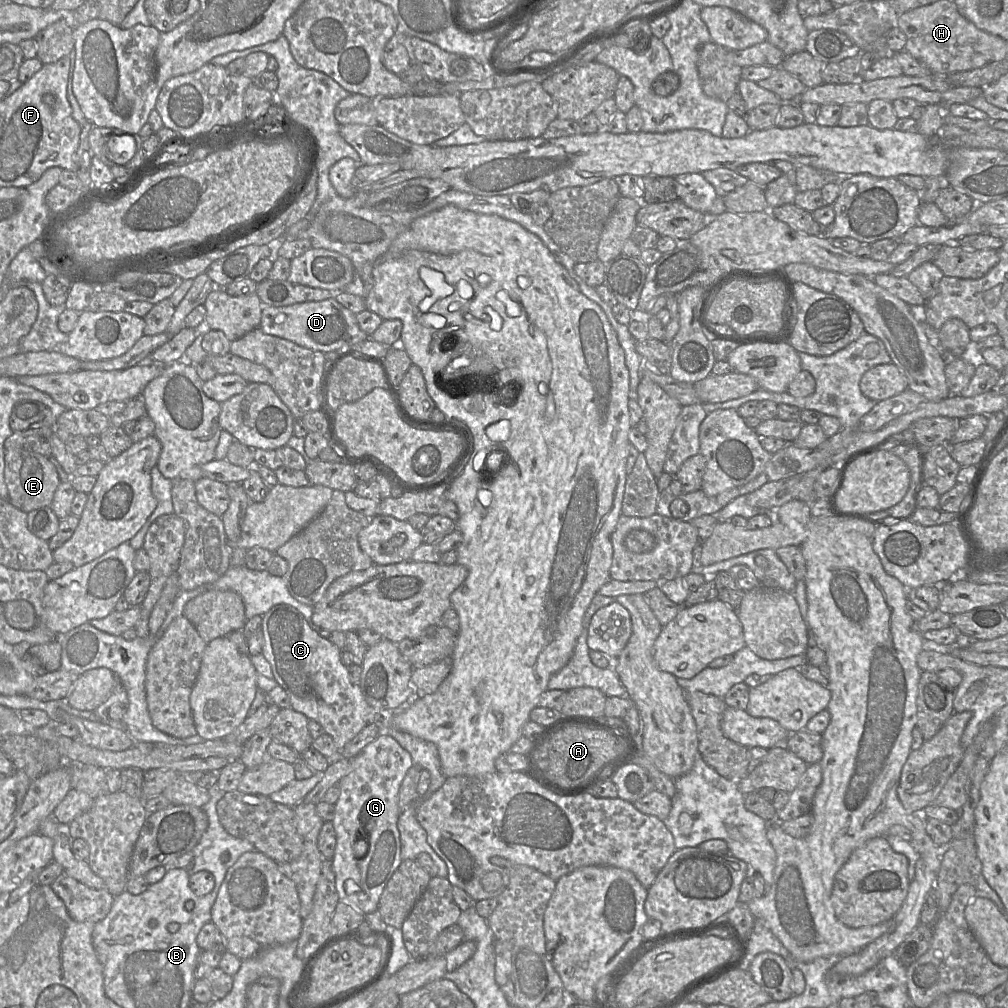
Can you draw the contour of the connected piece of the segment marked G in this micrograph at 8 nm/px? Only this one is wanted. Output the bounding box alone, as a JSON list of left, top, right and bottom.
[332,734,414,915]

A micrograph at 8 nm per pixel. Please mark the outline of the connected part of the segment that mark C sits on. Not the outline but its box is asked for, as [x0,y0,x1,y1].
[262,604,378,752]

